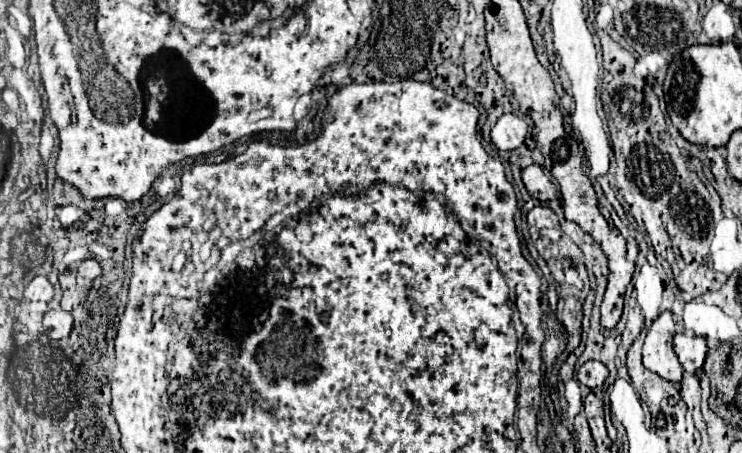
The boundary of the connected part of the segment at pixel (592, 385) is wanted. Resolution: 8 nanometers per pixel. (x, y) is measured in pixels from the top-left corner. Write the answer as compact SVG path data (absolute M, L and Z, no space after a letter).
M587 361L577 371L577 379L583 385L587 385L589 389L601 389L603 381L607 379L607 375L609 375L609 371L601 361Z

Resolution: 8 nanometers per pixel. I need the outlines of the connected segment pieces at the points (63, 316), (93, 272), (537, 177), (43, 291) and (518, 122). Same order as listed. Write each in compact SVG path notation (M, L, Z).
M53 309L45 313L43 327L51 339L65 339L73 329L73 317L63 309Z
M87 259L79 265L79 275L85 279L97 279L101 275L101 265L97 259Z
M537 163L525 167L521 175L523 175L523 183L525 183L525 187L527 187L531 197L539 199L541 203L547 203L547 201L555 199L553 183L551 183L551 179L543 173L543 169Z
M35 277L27 289L25 289L25 299L27 301L45 301L49 303L53 299L55 291L53 291L53 285L49 283L47 277Z
M503 115L491 129L491 141L501 151L517 149L527 137L527 123L517 115Z

